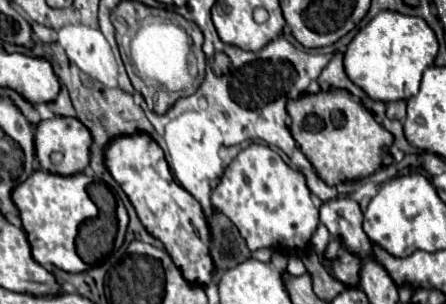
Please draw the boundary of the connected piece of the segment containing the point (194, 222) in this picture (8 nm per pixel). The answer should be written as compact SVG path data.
M148 133L116 137L116 141L104 149L104 165L108 165L110 175L128 195L146 231L164 243L174 263L182 269L186 281L192 285L206 285L214 273L206 215L200 203L172 177L160 145L148 137Z

